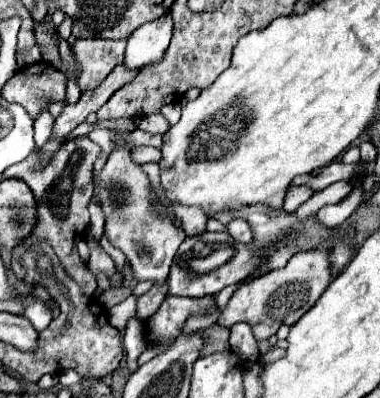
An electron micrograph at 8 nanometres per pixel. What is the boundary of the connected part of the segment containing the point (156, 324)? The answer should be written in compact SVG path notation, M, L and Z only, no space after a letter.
M167 295L161 307L155 315L151 315L145 321L145 333L147 333L147 345L155 343L169 343L177 339L181 333L187 317L191 315L207 315L211 305L215 303L215 297L173 297Z

